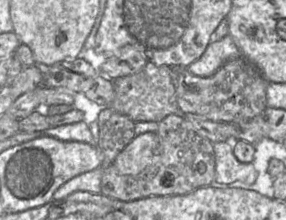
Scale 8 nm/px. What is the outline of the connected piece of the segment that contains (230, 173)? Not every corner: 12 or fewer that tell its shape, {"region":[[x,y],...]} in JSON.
{"region":[[233,142],[213,144],[215,183],[253,184],[257,171],[240,162]]}

